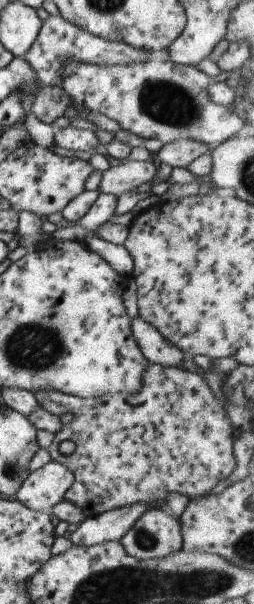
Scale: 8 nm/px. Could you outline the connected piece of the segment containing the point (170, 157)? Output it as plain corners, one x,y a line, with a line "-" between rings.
186,139
164,144
162,149
158,151
157,157
160,164
168,164
172,169
176,167
188,169
190,163
193,163
200,155
207,153
210,149
212,148
206,143

